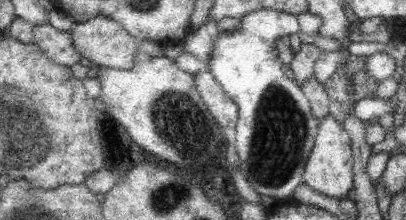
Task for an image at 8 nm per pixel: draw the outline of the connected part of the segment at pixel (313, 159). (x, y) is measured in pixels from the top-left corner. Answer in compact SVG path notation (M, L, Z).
M332 115L319 122L317 136L306 163L303 182L316 193L329 198L347 199L353 188L353 154L351 139L343 124L338 123Z

